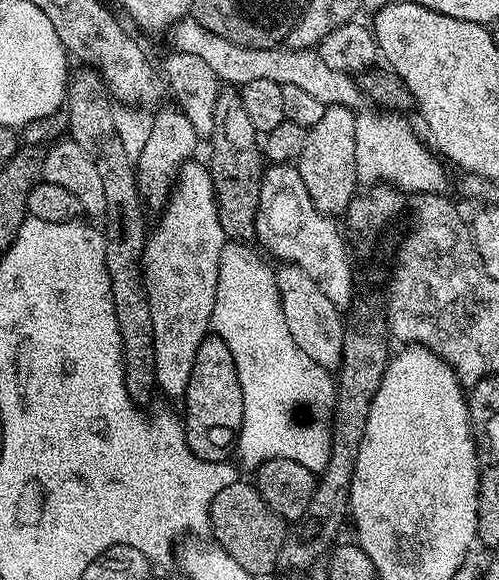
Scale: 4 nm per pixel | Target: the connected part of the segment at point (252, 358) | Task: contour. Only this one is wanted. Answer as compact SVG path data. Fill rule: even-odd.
M226 242L219 261L211 324L235 357L243 389L243 421L235 451L250 469L268 459L290 459L321 473L331 457L335 379L311 357L302 355L290 340L276 290L257 291L257 255L251 247Z

